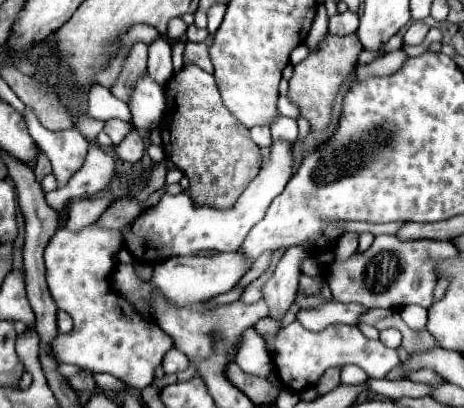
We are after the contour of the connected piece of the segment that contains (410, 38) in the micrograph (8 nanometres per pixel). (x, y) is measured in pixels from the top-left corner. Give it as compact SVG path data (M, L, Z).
M413 22L407 28L405 36L403 36L403 44L405 46L417 46L417 44L423 42L423 38L425 38L427 32L429 32L429 24L425 24L425 22Z

